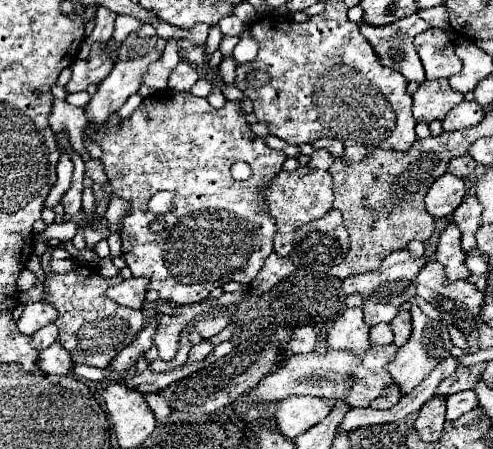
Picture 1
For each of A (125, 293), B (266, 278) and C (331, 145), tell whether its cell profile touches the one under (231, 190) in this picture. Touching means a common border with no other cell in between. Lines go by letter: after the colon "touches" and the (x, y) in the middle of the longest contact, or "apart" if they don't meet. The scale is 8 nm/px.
A: touches (145, 279)
B: touches (261, 266)
C: apart

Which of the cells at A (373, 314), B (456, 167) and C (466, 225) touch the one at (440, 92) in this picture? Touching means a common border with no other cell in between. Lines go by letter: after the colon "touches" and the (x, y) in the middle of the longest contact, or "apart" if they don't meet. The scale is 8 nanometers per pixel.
A: apart
B: apart
C: apart

